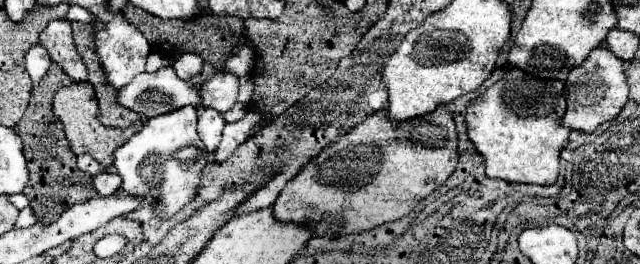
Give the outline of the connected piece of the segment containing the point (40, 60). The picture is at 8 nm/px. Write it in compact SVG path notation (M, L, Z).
M41 44L33 46L33 48L27 52L27 56L25 56L25 66L27 66L27 72L29 72L29 76L31 76L33 86L39 84L39 80L45 76L45 72L49 69L50 64L50 56Z

